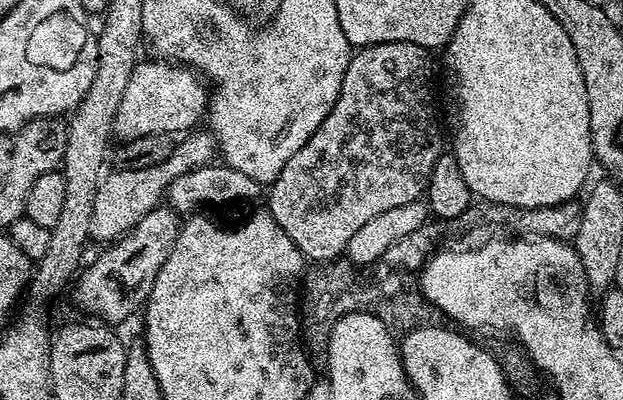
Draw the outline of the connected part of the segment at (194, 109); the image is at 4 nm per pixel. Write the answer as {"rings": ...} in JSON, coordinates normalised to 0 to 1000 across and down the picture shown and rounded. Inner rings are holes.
{"rings":[[[262,145],[226,148],[202,205],[202,235],[186,278],[183,340],[204,355],[228,345],[228,335],[300,333],[329,298],[337,248],[337,220],[313,170]],[[315,310],[315,313],[313,313]],[[302,320],[302,323],[300,323]]]}

